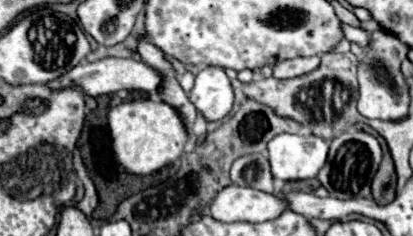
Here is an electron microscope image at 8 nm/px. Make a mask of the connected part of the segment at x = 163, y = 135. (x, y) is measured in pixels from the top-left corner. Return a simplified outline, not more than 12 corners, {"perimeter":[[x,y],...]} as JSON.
{"perimeter":[[162,99],[110,109],[118,165],[150,175],[184,153],[182,115]]}

